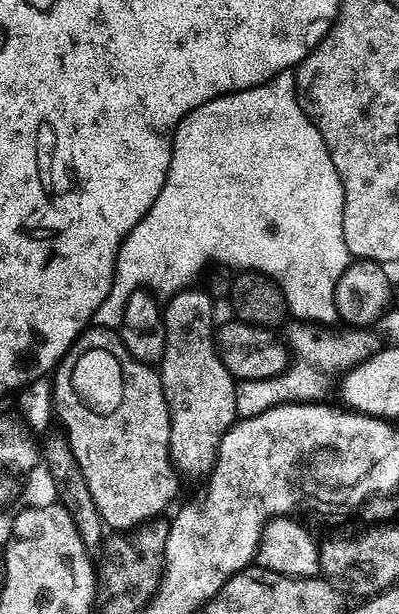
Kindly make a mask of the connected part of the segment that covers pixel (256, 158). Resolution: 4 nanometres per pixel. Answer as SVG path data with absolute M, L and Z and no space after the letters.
M292 70L278 72L278 76L274 76L261 86L234 90L231 94L218 96L191 110L173 130L172 155L170 156L170 168L166 172L166 184L162 184L162 192L158 192L158 200L154 200L154 204L150 204L150 212L146 212L146 216L142 216L142 220L132 229L130 236L126 236L126 240L118 252L112 287L106 300L102 300L102 304L98 308L94 319L95 325L103 326L106 330L119 329L126 301L130 300L130 292L147 288L151 293L169 298L180 290L191 287L198 274L200 276L209 264L229 266L236 272L267 274L273 277L284 294L285 307L291 315L293 313L298 318L304 318L300 320L316 324L335 323L337 316L336 305L333 304L333 294L342 272L352 261L349 249L346 248L345 237L342 234L343 203L344 189L342 180L338 176L338 168L334 168L334 160L330 160L330 152L326 148L326 140L322 140L322 132L318 132L318 128L309 120L306 112L300 106L296 95L296 75Z

